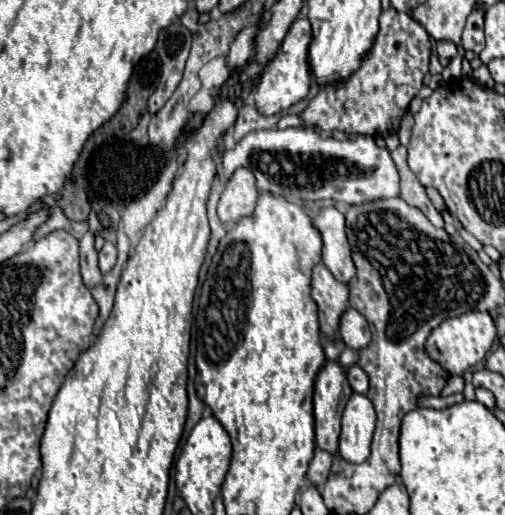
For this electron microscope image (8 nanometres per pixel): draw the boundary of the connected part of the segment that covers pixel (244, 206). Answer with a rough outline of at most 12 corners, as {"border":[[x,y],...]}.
{"border":[[236,169],[218,203],[224,225],[252,215],[252,171]]}

